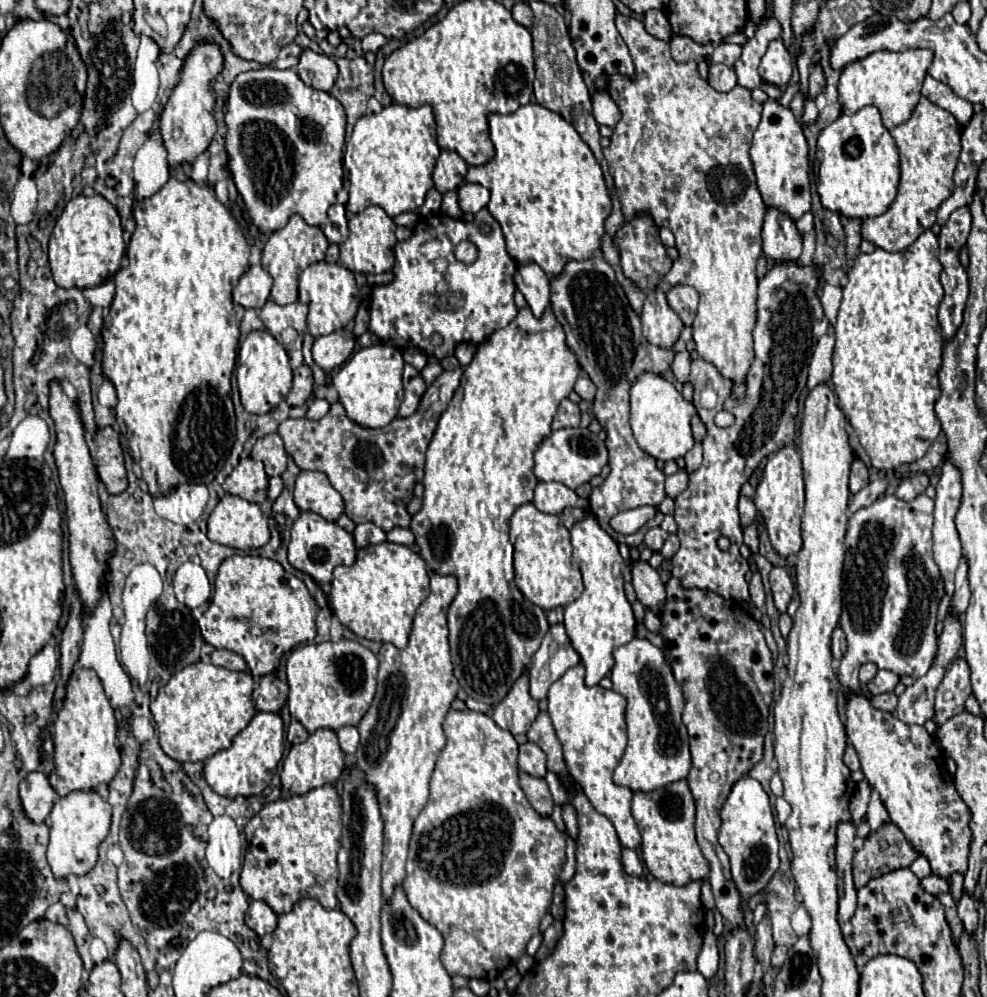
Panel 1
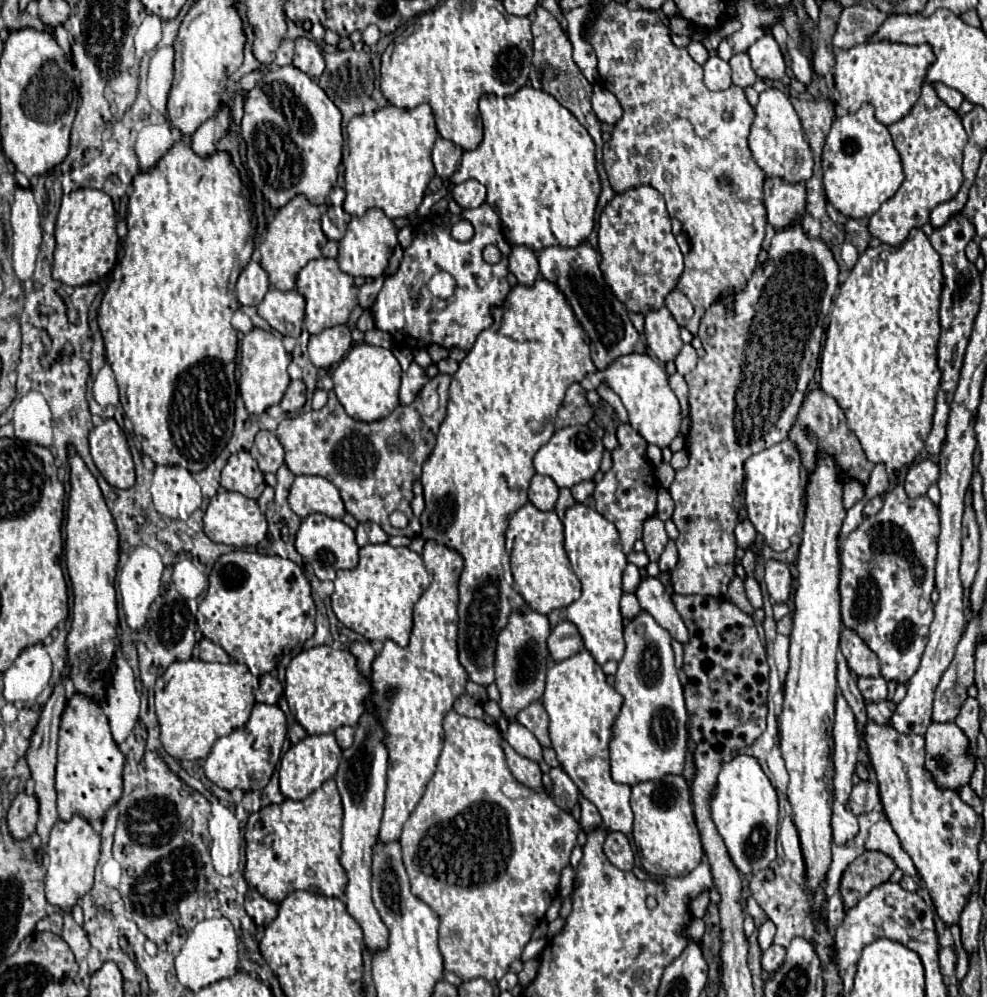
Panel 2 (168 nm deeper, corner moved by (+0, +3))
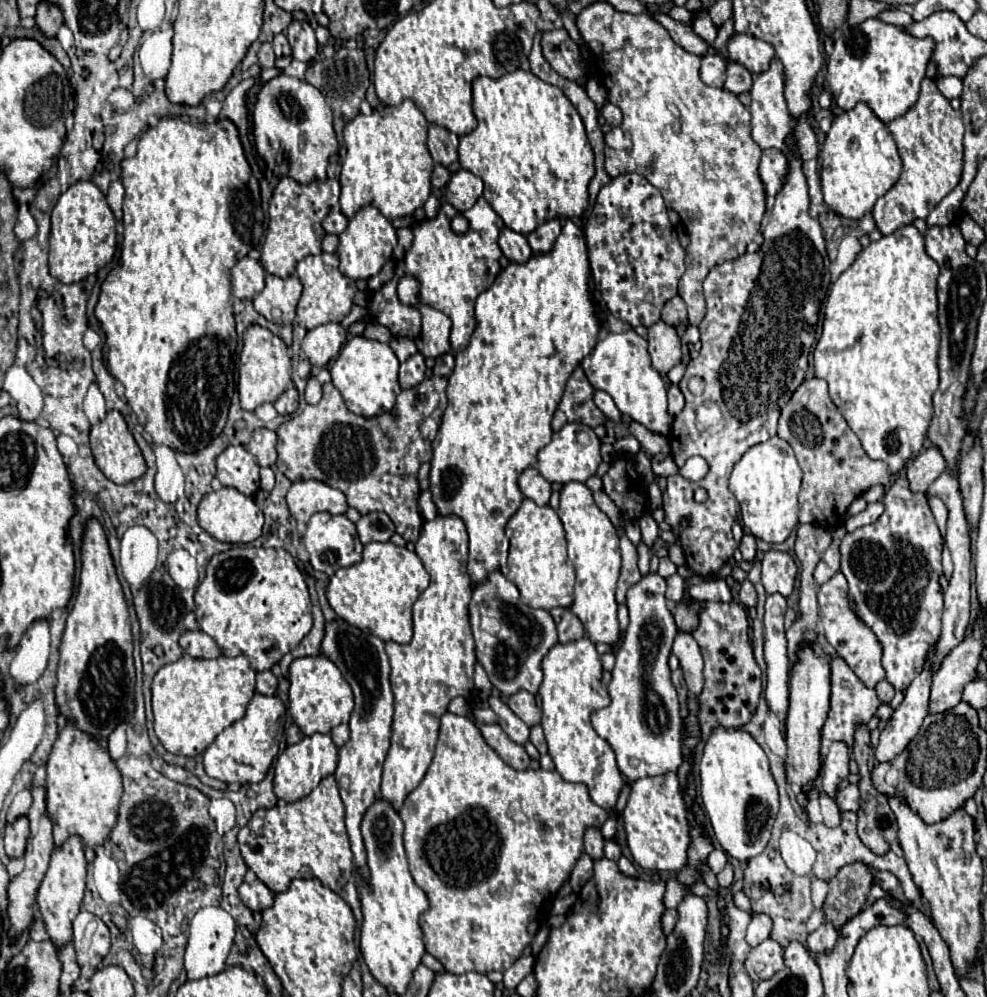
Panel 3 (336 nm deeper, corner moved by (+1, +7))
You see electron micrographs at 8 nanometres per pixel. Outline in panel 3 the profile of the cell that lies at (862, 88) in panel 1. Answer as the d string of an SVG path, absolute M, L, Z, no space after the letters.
M869 18L863 24L859 24L857 28L849 28L849 26L843 28L835 36L833 54L827 62L827 84L835 98L835 104L841 110L851 110L857 102L865 102L875 112L875 116L885 124L889 124L897 116L903 116L917 102L919 84L925 78L927 64L933 54L933 46L935 46L933 38L923 38L923 40L913 38L903 28L885 24L877 18Z

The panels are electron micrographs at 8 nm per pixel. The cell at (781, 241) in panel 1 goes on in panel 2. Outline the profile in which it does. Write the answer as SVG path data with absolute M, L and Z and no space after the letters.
M782 178L764 180L764 204L768 210L768 222L778 230L802 220L806 204L804 184L782 182Z

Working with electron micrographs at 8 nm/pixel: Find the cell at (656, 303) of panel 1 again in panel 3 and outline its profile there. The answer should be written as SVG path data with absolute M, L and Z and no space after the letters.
M659 320L653 326L649 326L647 342L653 368L661 376L665 376L681 360L681 344L677 330L671 324Z

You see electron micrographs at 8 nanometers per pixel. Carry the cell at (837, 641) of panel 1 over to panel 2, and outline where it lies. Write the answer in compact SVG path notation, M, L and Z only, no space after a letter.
M838 656L838 686L842 688L842 694L846 698L846 702L850 704L852 712L854 712L854 718L856 718L856 730L858 730L858 736L860 736L860 748L866 752L866 740L864 740L864 732L866 732L866 704L864 704L864 698L856 686L856 680L852 678L850 670L848 670L848 664L846 664L846 658L844 656Z

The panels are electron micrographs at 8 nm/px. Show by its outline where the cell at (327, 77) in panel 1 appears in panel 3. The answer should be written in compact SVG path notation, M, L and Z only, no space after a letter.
M291 22L287 28L287 38L293 48L293 58L301 62L311 62L319 54L319 46L315 40L315 30L309 26L309 22Z

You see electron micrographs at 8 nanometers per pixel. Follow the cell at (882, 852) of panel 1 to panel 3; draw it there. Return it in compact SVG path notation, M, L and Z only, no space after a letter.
M851 862L843 866L835 878L829 882L829 894L825 898L823 910L827 920L837 926L837 930L857 914L875 884L875 870L865 862Z

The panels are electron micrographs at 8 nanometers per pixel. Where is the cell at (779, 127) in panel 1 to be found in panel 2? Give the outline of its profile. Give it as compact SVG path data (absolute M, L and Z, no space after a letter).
M768 88L760 92L760 100L754 108L756 118L748 136L752 156L756 164L766 172L766 176L780 176L786 182L806 182L812 176L812 152L804 138L804 130L800 118L790 102L790 98L778 90Z

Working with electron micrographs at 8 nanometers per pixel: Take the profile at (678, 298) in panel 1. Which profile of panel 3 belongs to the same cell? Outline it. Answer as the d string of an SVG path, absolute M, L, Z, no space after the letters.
M673 296L661 312L661 318L665 322L669 322L671 326L679 326L679 324L687 324L687 306L683 302L681 296Z

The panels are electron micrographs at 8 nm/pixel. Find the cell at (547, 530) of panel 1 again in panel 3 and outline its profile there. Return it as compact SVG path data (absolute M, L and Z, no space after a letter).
M525 498L523 504L519 506L519 510L511 516L507 530L505 530L507 538L509 538L509 572L507 572L507 580L513 582L519 592L521 592L521 600L531 606L531 608L541 608L541 610L551 610L555 606L571 606L573 602L573 586L575 586L575 568L567 558L567 544L565 544L565 530L561 526L561 520L557 516L557 512L551 506L537 506L533 500Z

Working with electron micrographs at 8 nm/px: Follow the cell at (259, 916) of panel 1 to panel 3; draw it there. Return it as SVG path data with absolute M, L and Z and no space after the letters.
M247 872L243 884L239 886L239 896L243 904L253 912L267 910L269 906L273 906L273 898L275 898L275 894L253 872Z

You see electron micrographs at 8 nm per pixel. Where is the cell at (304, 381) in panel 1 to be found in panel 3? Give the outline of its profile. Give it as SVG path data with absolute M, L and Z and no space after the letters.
M293 386L293 388L289 388L289 390L285 390L281 396L279 396L279 400L275 402L275 410L279 412L279 414L293 414L295 410L299 408L299 392L297 392L297 388Z

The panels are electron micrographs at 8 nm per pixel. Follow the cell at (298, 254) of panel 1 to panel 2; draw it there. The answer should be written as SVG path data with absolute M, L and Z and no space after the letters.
M298 194L286 206L276 210L274 220L268 224L266 240L260 244L260 264L268 272L270 284L274 288L292 290L296 286L296 274L300 272L300 268L306 266L310 260L322 257L321 248L326 242L326 236L320 220L327 208L326 204L312 204L304 194Z

